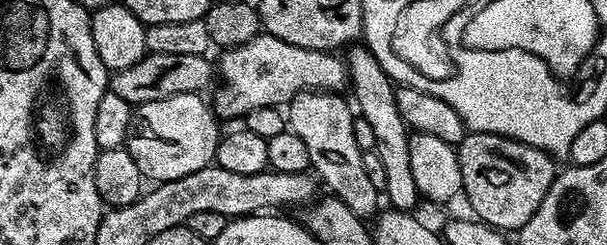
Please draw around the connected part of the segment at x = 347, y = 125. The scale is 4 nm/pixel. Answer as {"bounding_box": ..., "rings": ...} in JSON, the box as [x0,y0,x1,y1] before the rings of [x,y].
{"bounding_box":[286,91,382,221],"rings":[[[300,91],[287,104],[286,123],[295,135],[302,137],[306,150],[310,152],[311,170],[316,179],[324,187],[328,186],[335,198],[350,205],[358,218],[368,221],[381,210],[382,192],[374,189],[366,165],[362,165],[364,152],[358,141],[354,141],[354,107],[344,97],[334,91]]]}

